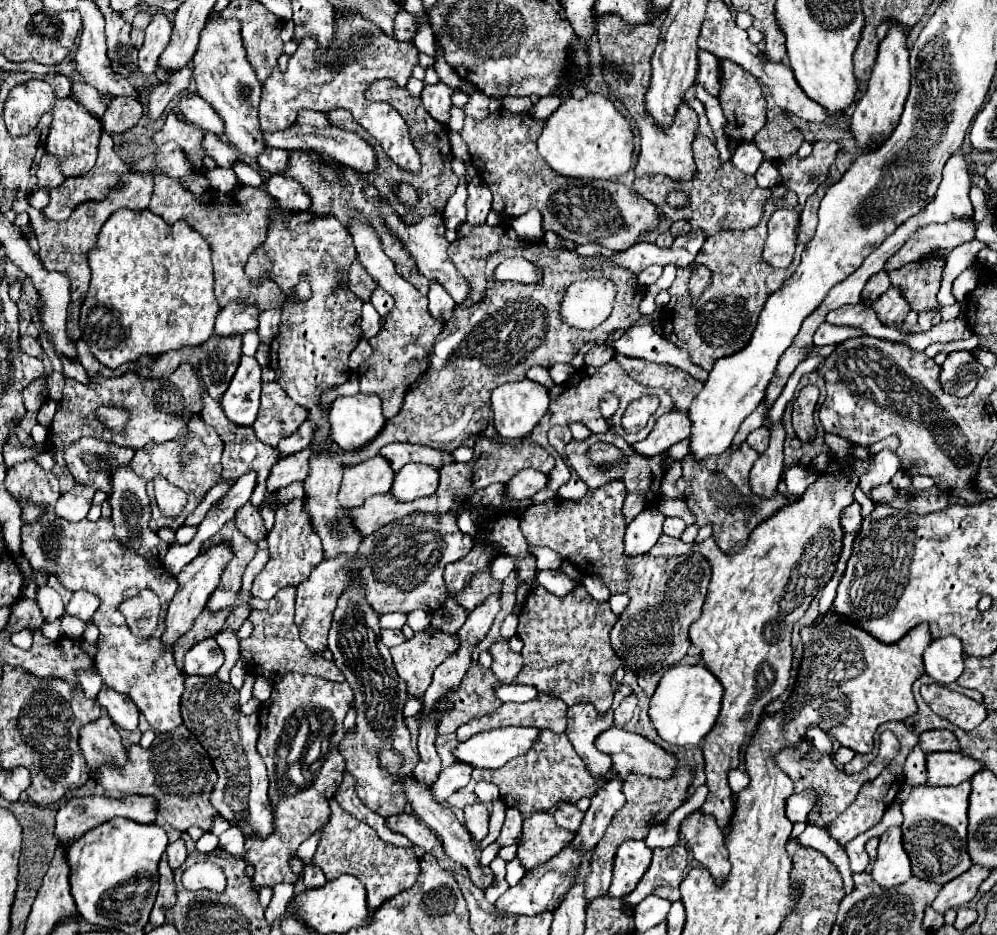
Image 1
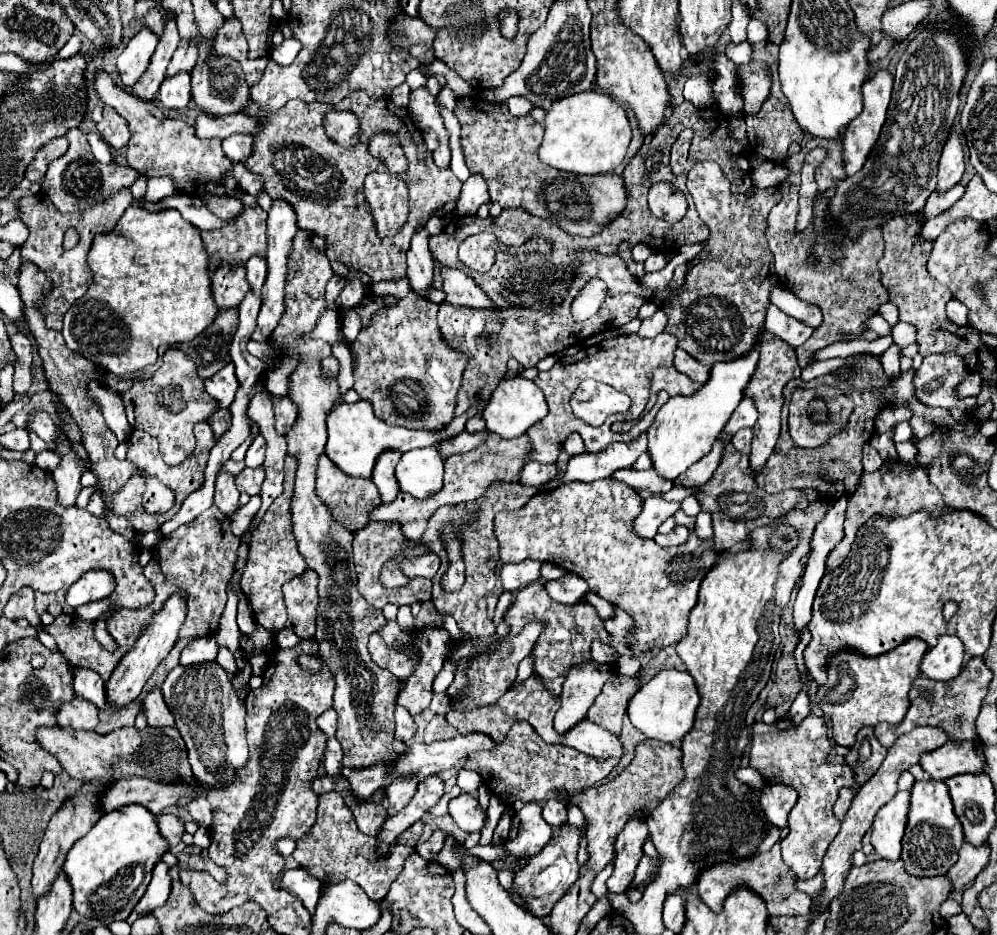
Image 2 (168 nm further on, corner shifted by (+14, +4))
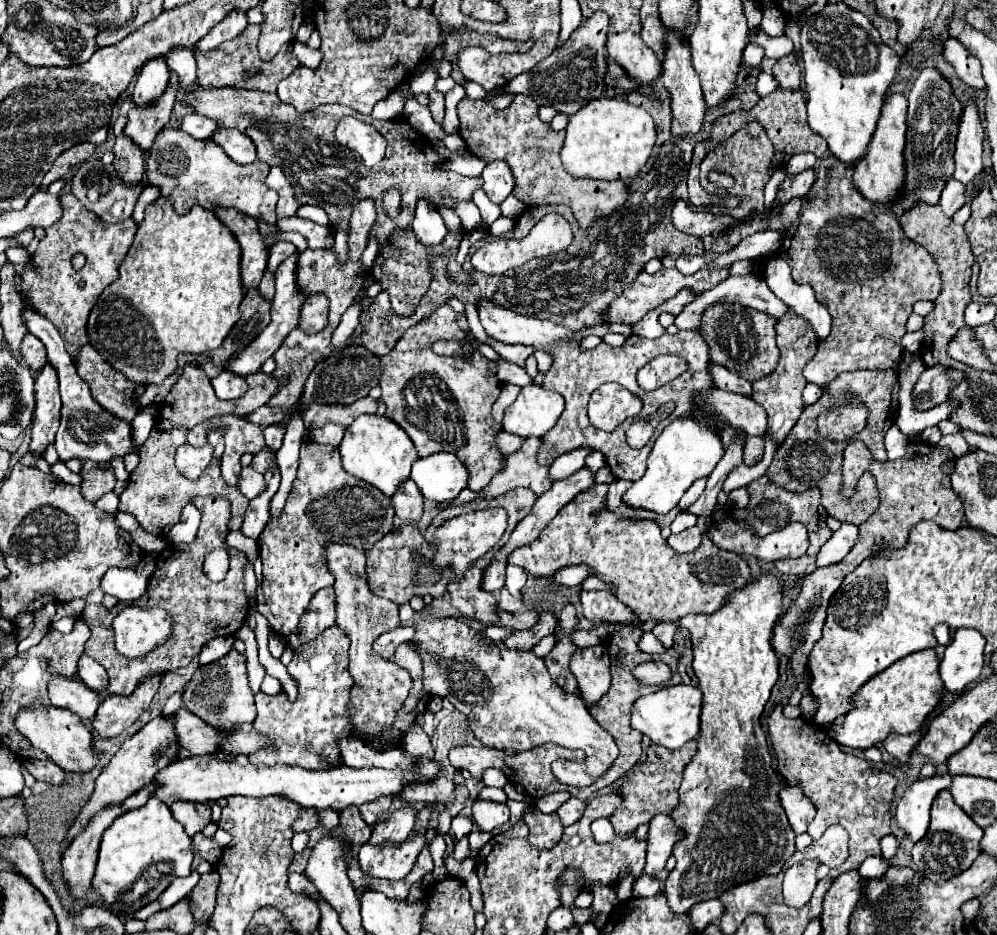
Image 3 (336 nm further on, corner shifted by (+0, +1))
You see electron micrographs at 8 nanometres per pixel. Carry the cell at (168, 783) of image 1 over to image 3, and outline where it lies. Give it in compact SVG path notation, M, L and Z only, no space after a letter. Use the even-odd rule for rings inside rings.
M32 705L26 709L20 709L16 715L16 727L18 731L28 737L28 741L42 749L58 767L62 767L64 771L72 771L72 773L88 773L92 771L102 753L96 751L94 747L94 735L90 733L90 729L78 719L78 715L58 709L58 707L44 707L44 705Z

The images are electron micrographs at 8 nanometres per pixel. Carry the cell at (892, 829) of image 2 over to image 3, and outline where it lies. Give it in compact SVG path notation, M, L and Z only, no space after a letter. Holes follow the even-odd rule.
M934 775L928 779L918 779L914 785L906 787L902 797L898 799L894 817L900 829L904 829L906 837L912 843L918 843L928 831L930 805L938 791L948 789L952 783L950 775Z

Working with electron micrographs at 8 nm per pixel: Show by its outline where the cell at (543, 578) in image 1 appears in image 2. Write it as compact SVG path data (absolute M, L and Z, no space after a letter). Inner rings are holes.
M566 574L562 580L552 580L546 584L546 590L550 594L552 600L566 604L566 606L574 606L586 600L590 588L586 584L586 580L582 580L576 574Z

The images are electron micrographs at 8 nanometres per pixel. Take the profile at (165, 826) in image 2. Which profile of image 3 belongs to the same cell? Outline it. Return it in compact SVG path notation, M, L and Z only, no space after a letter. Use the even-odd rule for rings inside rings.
M178 801L170 805L170 811L178 823L182 823L188 837L194 837L200 833L210 821L210 809L202 803L190 803L190 801Z

